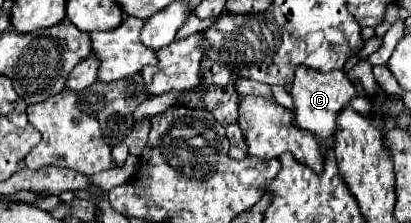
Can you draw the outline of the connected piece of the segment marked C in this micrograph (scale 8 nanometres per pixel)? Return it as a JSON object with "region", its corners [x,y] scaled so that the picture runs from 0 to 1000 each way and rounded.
{"region":[[[725,296],[720,332],[715,332],[715,359],[696,404],[715,448],[715,493],[710,493],[715,556],[725,556],[730,574],[740,574],[740,583],[749,583],[749,592],[759,592],[759,601],[769,601],[779,619],[808,610],[808,592],[818,583],[818,511],[852,448],[856,448],[854,475],[866,502],[886,502],[886,511],[900,502],[900,466],[895,466],[895,448],[886,430],[869,426],[856,444],[856,430],[866,422],[866,395],[832,314],[783,332],[783,323],[759,323],[759,305]]]}

